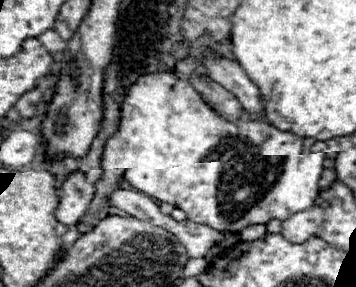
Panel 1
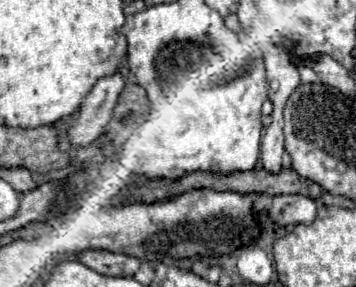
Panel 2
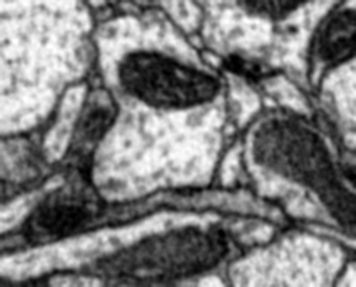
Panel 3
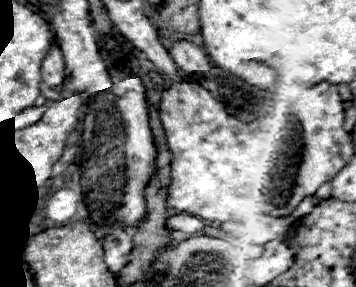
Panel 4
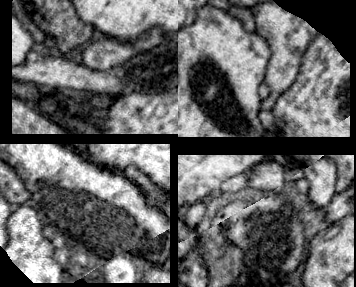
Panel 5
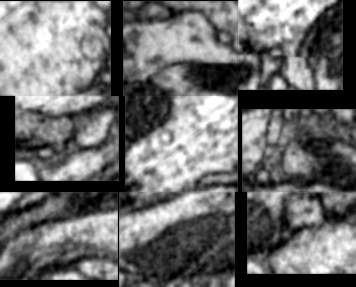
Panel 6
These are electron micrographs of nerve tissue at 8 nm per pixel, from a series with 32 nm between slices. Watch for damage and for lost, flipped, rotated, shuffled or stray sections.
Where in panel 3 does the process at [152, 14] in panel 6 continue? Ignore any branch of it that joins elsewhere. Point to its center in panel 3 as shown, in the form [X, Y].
[126, 6]

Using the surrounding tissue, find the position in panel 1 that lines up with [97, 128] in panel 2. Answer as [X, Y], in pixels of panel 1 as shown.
[210, 68]

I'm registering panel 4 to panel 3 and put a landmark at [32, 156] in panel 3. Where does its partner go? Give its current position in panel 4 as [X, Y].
[182, 37]

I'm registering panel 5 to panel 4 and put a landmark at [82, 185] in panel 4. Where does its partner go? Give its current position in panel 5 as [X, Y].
[101, 253]

